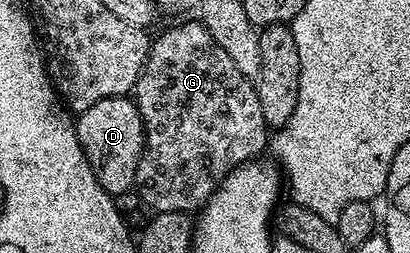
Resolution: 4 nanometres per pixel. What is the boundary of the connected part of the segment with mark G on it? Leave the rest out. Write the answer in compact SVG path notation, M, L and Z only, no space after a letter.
M198 20L171 26L152 41L147 62L135 82L133 101L141 112L145 143L133 190L155 214L198 211L215 195L231 170L258 159L267 142L269 146L269 127L261 112L255 82L237 72L237 64L229 60L229 52L209 36Z

